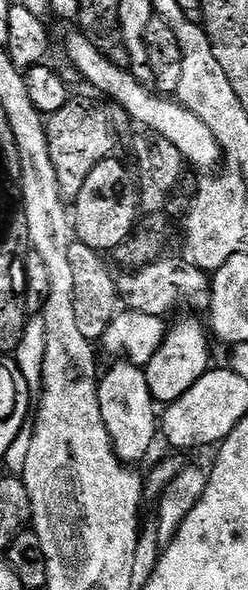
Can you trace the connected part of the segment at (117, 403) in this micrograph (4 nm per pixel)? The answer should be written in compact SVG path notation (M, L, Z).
M117 361L109 372L100 376L97 384L97 396L99 397L99 413L103 417L103 425L107 425L107 433L113 442L113 452L126 465L137 465L140 459L149 455L153 442L159 439L159 407L154 402L151 391L147 385L147 377L144 370L136 367L128 361Z

